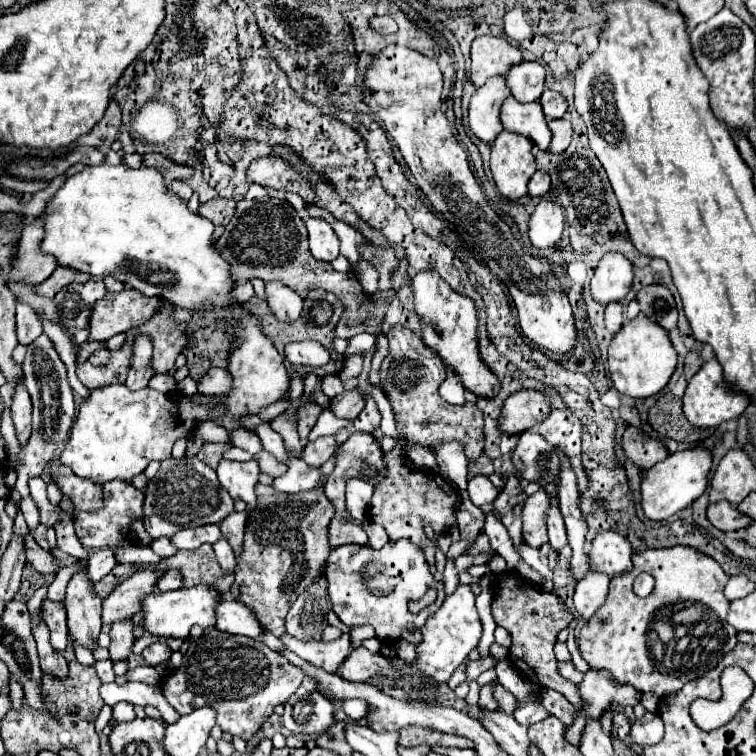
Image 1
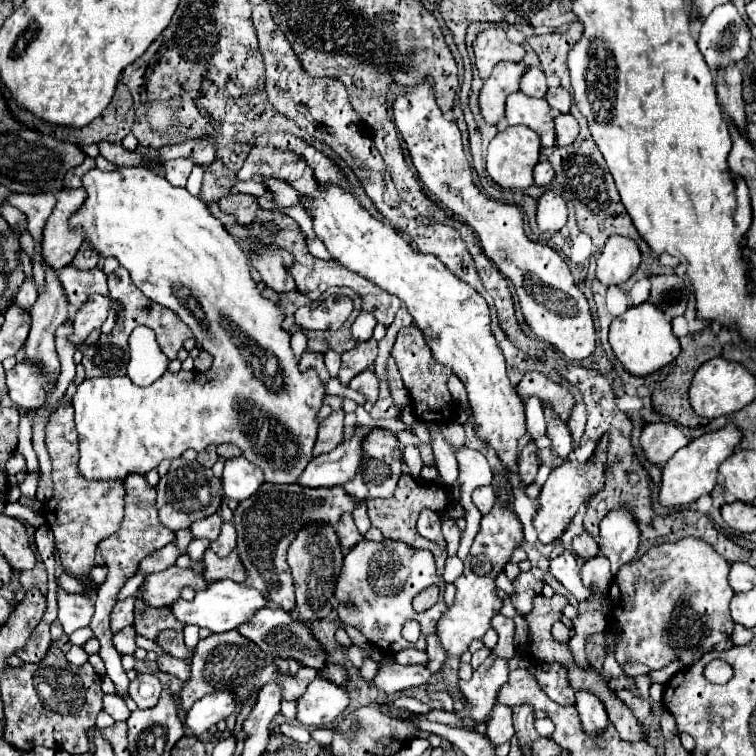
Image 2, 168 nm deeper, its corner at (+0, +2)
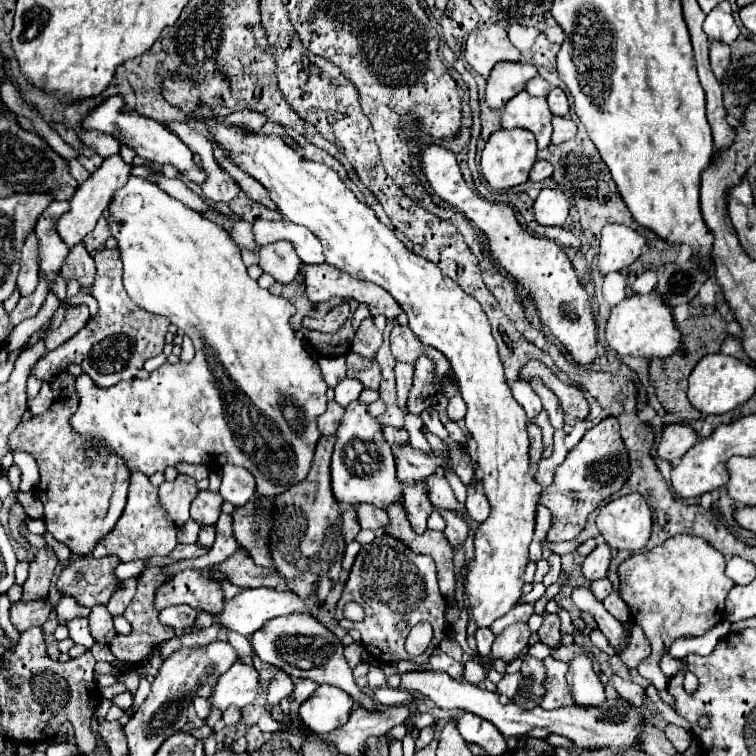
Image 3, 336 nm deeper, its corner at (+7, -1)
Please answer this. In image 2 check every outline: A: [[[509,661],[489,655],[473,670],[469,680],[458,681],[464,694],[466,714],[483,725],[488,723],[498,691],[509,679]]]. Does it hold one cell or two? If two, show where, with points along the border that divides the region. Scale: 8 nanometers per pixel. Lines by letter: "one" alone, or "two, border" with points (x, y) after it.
A: one

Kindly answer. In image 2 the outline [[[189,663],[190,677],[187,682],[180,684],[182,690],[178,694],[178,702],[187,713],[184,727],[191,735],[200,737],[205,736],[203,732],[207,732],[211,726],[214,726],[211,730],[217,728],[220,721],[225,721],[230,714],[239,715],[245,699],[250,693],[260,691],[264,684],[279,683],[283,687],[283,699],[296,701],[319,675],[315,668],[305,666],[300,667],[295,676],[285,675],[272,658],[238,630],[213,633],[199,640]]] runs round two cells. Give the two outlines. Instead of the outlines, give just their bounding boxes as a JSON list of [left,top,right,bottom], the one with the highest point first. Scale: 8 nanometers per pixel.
[[178,630,319,715],[184,691,237,737]]

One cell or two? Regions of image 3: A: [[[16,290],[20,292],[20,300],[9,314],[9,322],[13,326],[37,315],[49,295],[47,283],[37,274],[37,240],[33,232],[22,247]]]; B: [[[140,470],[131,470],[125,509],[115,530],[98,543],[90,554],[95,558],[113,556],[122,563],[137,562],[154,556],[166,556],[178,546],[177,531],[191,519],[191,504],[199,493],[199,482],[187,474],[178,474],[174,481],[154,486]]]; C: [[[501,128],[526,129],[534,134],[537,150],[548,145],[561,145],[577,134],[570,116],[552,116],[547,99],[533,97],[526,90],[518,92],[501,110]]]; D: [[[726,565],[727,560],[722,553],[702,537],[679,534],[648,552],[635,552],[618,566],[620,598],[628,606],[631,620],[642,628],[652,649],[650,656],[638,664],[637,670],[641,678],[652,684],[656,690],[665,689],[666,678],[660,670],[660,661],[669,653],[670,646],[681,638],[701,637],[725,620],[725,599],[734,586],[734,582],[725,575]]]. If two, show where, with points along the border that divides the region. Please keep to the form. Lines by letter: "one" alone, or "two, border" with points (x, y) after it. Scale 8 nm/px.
A: two, border (40, 279), (30, 294), (20, 296)
B: two, border (159, 487), (158, 500), (160, 506), (166, 517), (177, 528)
C: two, border (553, 116), (550, 120), (552, 126), (550, 133), (551, 143)
D: one

